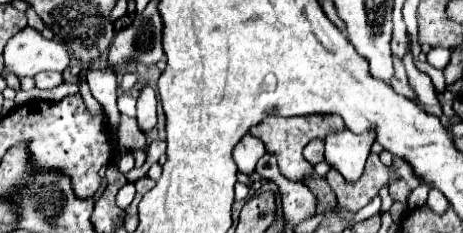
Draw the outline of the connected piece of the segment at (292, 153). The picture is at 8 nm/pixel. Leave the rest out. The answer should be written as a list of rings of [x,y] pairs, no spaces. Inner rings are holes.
[[[310,114],[306,118],[284,118],[284,116],[268,116],[264,118],[260,124],[252,126],[250,128],[250,134],[252,136],[258,136],[264,144],[266,144],[266,150],[270,154],[276,156],[278,160],[278,168],[282,172],[284,178],[292,180],[292,182],[308,182],[308,180],[314,180],[318,178],[318,174],[314,172],[314,166],[304,158],[302,150],[304,146],[310,142],[310,140],[326,140],[326,136],[330,132],[336,132],[336,130],[342,130],[344,122],[342,118],[334,118],[334,116],[324,116],[324,114]]]

